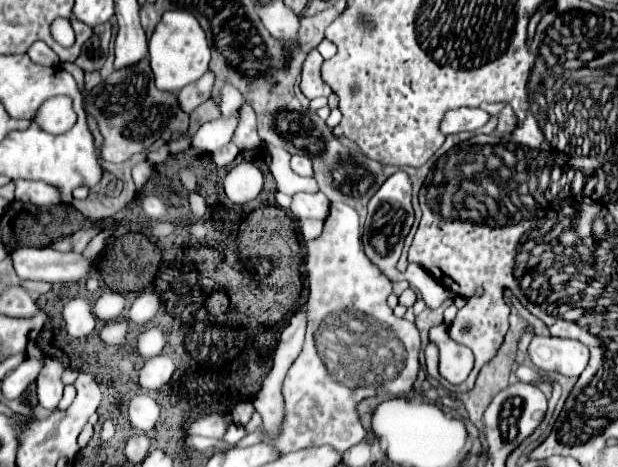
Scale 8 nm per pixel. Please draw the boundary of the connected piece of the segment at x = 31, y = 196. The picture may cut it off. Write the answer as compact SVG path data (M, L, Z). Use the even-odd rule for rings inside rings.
M16 180L16 198L22 202L32 202L38 206L52 206L60 204L62 196L56 186L46 182L32 182L32 180Z

